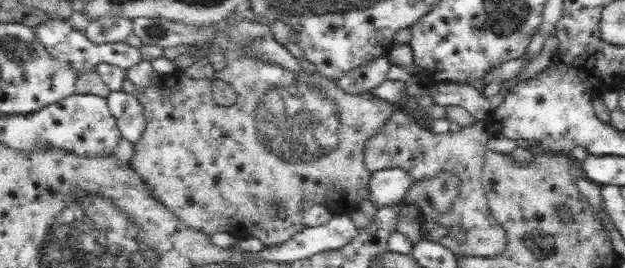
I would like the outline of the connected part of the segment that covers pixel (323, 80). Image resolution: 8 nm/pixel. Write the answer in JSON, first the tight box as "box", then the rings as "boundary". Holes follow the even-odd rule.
{"box":[130,17,398,245],"boundary":[[[231,17],[224,31],[219,31],[215,35],[218,46],[225,56],[226,65],[220,71],[215,71],[211,78],[189,77],[184,71],[177,71],[169,74],[161,74],[156,70],[153,72],[151,84],[147,88],[136,90],[137,98],[144,108],[145,130],[141,138],[134,144],[134,151],[130,166],[133,167],[137,174],[146,182],[156,196],[165,205],[173,215],[181,219],[189,228],[197,229],[205,234],[217,234],[217,232],[228,232],[238,239],[246,237],[257,237],[265,245],[278,245],[289,240],[296,232],[303,230],[306,226],[303,223],[303,211],[306,205],[311,203],[323,204],[337,215],[347,215],[358,209],[362,200],[369,199],[369,180],[372,172],[365,167],[363,161],[363,152],[367,140],[391,116],[398,110],[392,102],[387,102],[373,93],[365,92],[363,94],[349,94],[338,88],[337,81],[324,77],[321,73],[297,73],[284,69],[281,65],[261,60],[256,56],[246,56],[244,46],[253,39],[266,38],[269,35],[267,26],[261,24],[258,20],[251,21],[245,17]],[[215,78],[221,78],[229,82],[237,93],[237,100],[231,106],[215,106],[213,101],[213,82]]]}

